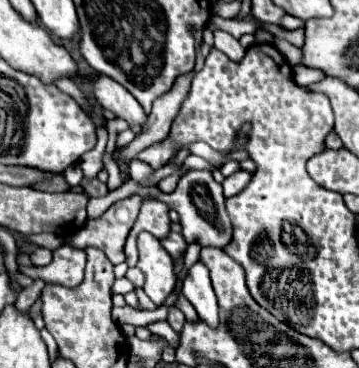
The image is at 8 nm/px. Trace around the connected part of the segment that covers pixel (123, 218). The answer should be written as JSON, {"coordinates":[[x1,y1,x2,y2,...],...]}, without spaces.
{"coordinates":[[130,195,116,201,100,219,90,219,86,227,68,239,76,249,96,247,106,253,106,257,118,265,124,261,124,241,138,217,142,197]]}

